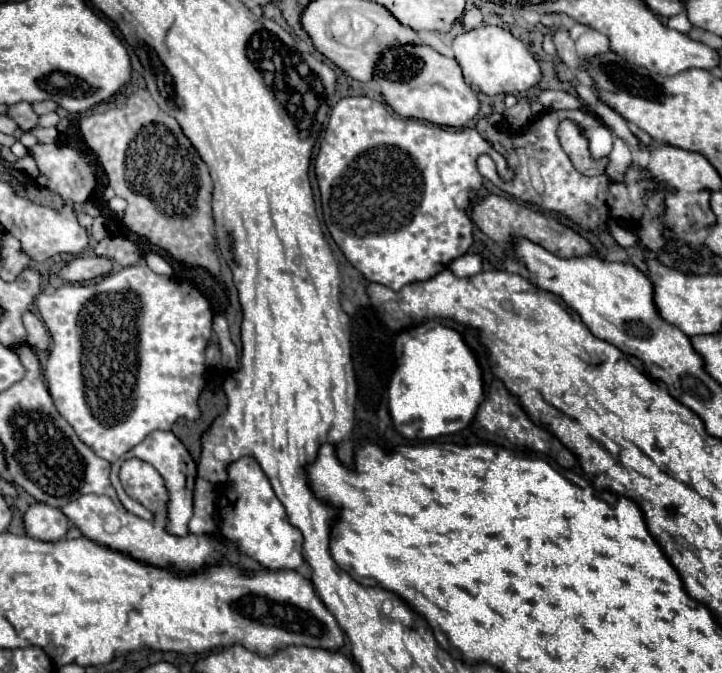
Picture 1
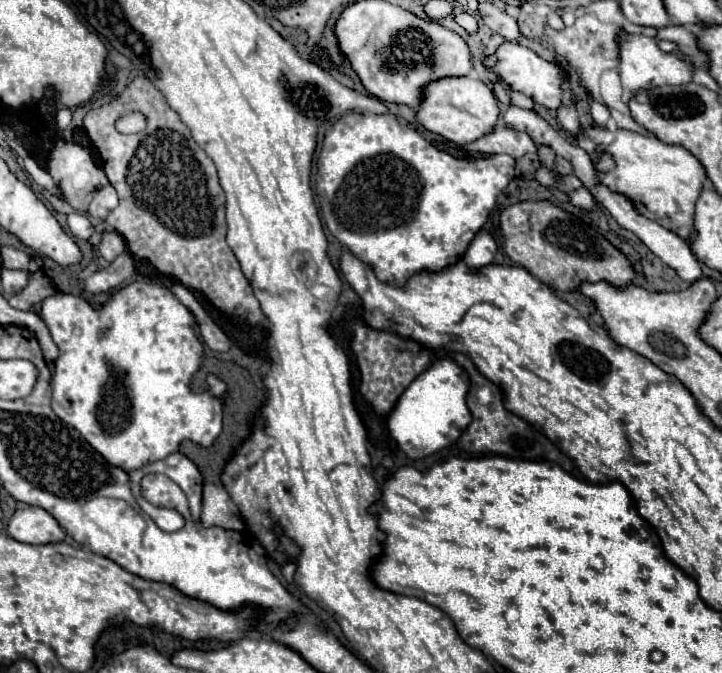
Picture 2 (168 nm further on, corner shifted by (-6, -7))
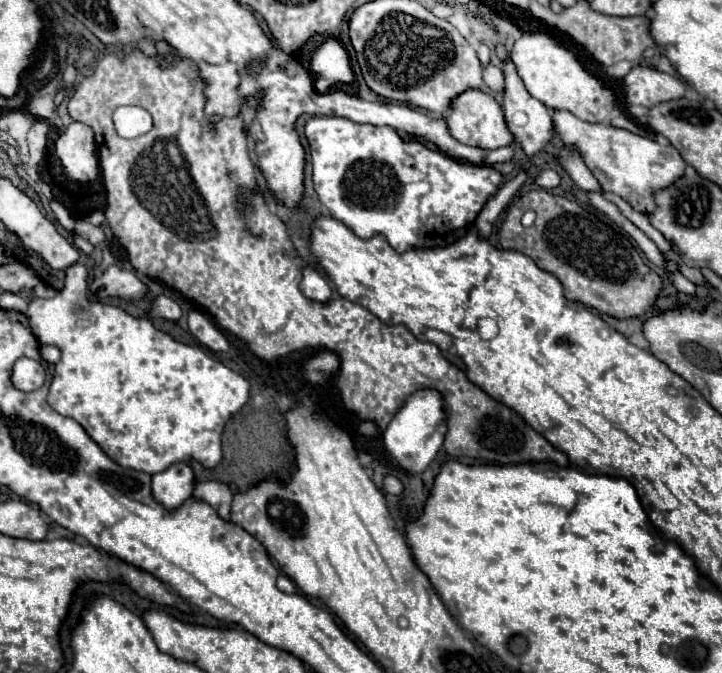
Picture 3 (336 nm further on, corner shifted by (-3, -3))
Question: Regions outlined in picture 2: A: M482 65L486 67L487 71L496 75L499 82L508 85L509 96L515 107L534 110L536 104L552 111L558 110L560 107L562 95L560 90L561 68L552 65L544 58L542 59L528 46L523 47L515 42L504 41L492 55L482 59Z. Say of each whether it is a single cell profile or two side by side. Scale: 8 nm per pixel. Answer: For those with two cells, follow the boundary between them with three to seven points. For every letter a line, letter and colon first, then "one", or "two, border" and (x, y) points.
A: two, border (510, 91), (512, 89), (518, 90), (526, 94), (535, 103)

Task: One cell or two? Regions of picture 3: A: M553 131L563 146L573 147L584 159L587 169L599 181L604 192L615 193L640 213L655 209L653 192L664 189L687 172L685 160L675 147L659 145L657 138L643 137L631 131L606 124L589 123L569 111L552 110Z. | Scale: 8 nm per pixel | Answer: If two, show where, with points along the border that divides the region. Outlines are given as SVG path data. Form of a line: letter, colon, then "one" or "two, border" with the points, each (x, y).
A: one

